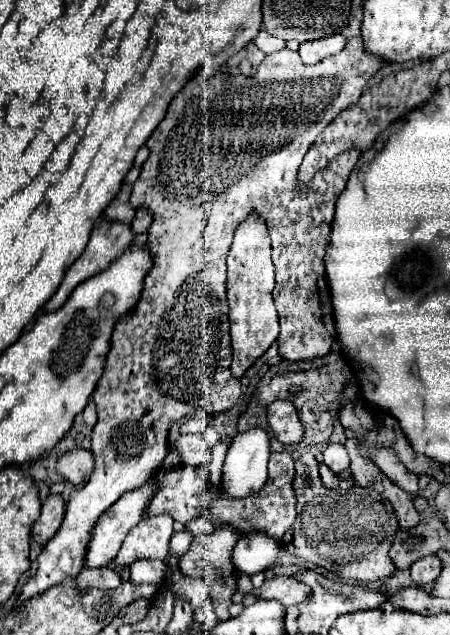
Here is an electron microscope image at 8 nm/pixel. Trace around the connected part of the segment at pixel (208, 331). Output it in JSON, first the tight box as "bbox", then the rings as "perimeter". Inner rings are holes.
{"bbox":[17,36,381,608],"perimeter":[[[353,36],[339,54],[329,56],[319,64],[305,66],[297,52],[283,48],[283,56],[267,56],[253,78],[243,74],[237,74],[235,78],[231,74],[217,72],[205,84],[189,82],[173,98],[167,116],[147,140],[151,154],[143,164],[141,176],[133,184],[131,192],[131,206],[135,210],[147,208],[153,214],[153,222],[147,230],[147,248],[153,266],[145,276],[145,286],[137,306],[115,324],[107,364],[93,392],[99,416],[91,440],[95,468],[91,478],[81,488],[71,492],[65,520],[59,532],[37,556],[37,570],[23,586],[17,608],[51,586],[61,584],[65,578],[75,578],[85,568],[85,548],[89,548],[93,524],[97,524],[101,514],[125,492],[139,488],[153,476],[169,452],[167,434],[175,422],[213,402],[219,402],[221,410],[229,410],[237,404],[241,384],[229,370],[231,338],[225,298],[225,258],[233,242],[233,232],[249,214],[257,214],[265,220],[273,246],[277,278],[273,298],[281,324],[277,338],[279,354],[287,360],[309,360],[325,356],[337,342],[333,304],[325,278],[325,254],[337,198],[345,190],[347,178],[361,152],[347,150],[345,154],[339,154],[313,178],[317,184],[309,184],[309,190],[299,190],[297,168],[301,166],[307,148],[325,130],[325,126],[341,110],[359,100],[363,86],[381,68],[381,64],[381,60],[363,52],[361,36]]]}

